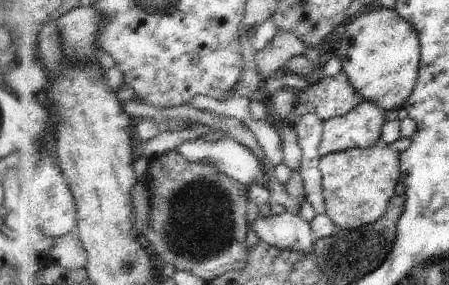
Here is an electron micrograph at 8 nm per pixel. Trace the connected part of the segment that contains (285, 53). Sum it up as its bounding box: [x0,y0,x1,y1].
[254,30,308,83]

